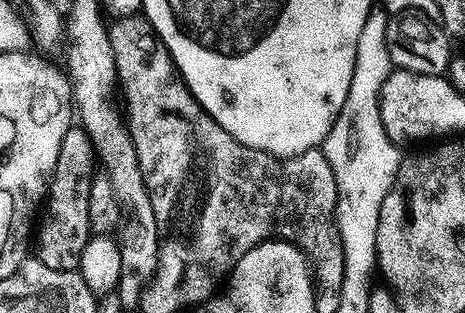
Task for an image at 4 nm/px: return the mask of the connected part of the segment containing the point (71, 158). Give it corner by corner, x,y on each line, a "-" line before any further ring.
82,127
67,129
65,139
61,139
61,151
57,155
55,170
49,178
49,192
45,197
47,214
43,217
43,226
37,229
37,260
45,263
45,267
78,270
81,251
92,236
89,227
89,191
96,173
97,158
89,135

